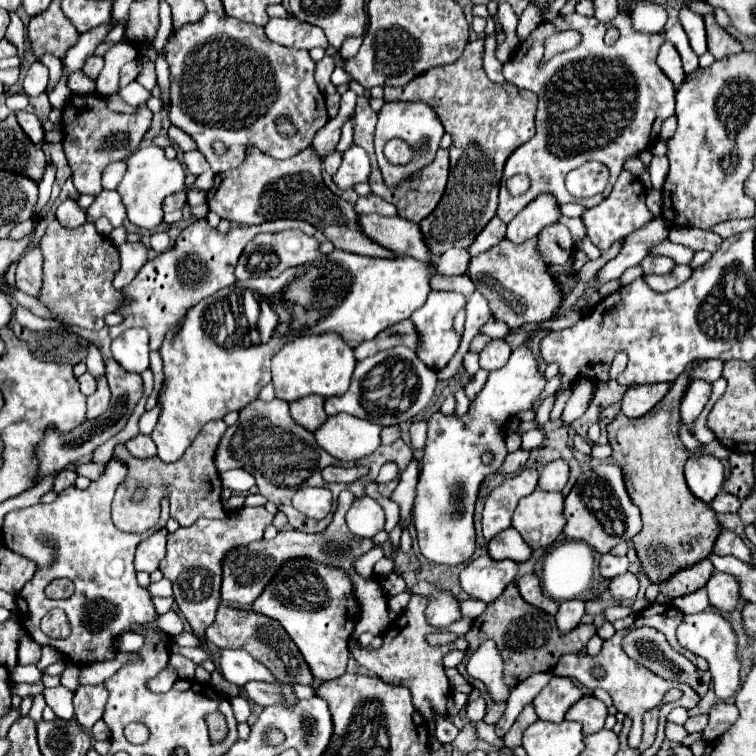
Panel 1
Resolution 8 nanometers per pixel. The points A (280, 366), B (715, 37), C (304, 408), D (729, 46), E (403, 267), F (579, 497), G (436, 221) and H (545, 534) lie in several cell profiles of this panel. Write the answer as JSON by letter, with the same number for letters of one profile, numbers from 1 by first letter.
{"A":1,"B":2,"C":3,"D":2,"E":4,"F":5,"G":6,"H":7}

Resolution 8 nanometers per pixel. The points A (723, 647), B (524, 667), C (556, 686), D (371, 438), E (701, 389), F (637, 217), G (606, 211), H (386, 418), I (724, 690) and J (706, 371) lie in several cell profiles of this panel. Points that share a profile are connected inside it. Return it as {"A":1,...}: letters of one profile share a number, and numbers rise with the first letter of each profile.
{"A":1,"B":2,"C":3,"D":4,"E":5,"F":6,"G":6,"H":7,"I":1,"J":8}

